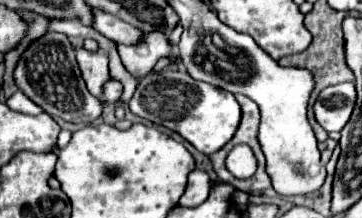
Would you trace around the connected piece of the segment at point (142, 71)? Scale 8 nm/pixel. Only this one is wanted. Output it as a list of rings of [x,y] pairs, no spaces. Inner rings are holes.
[[[150,32],[138,46],[122,46],[120,44],[118,54],[120,54],[126,70],[132,76],[142,78],[154,68],[154,64],[162,56],[172,56],[172,48],[168,46],[168,40],[162,32]]]

